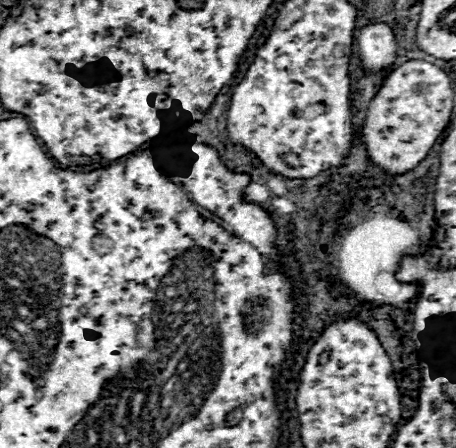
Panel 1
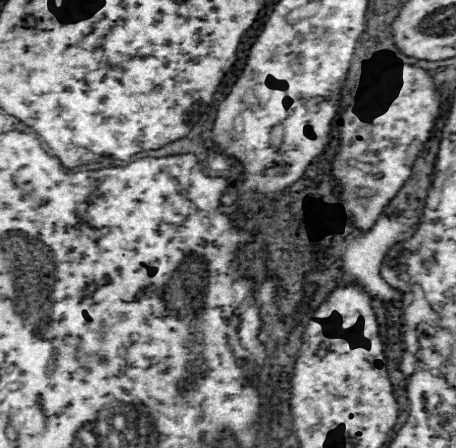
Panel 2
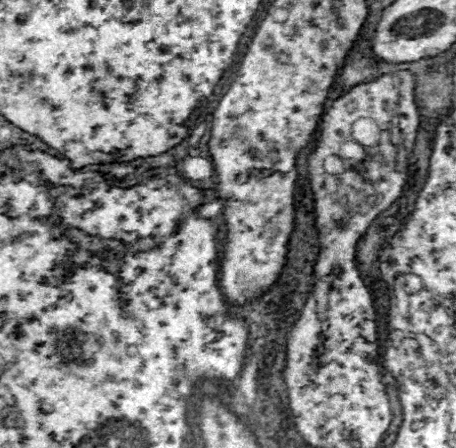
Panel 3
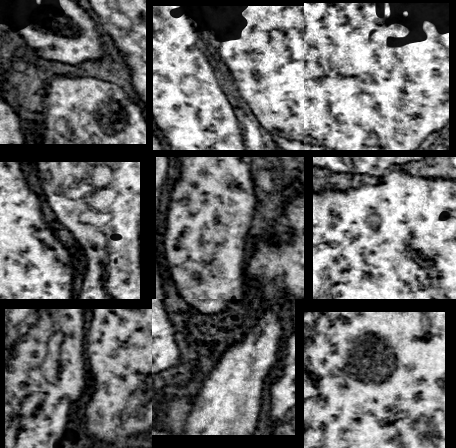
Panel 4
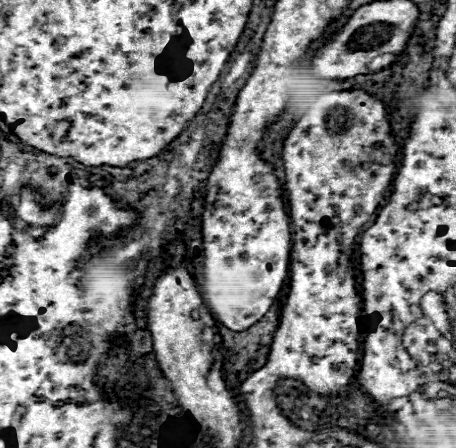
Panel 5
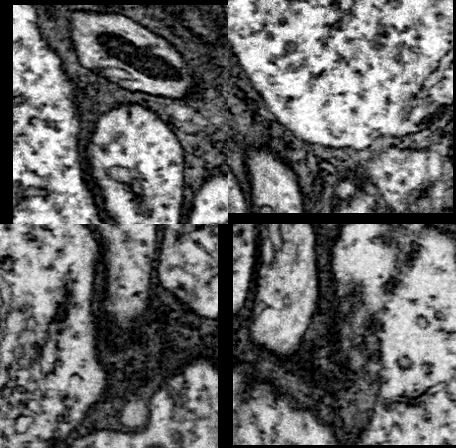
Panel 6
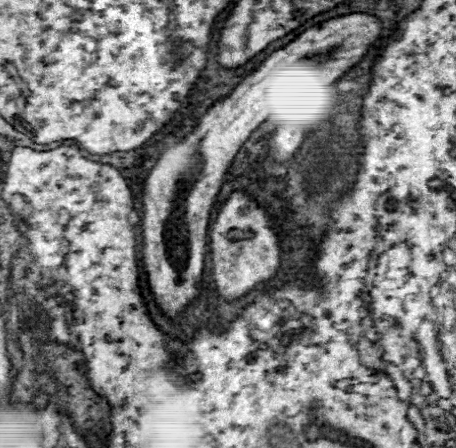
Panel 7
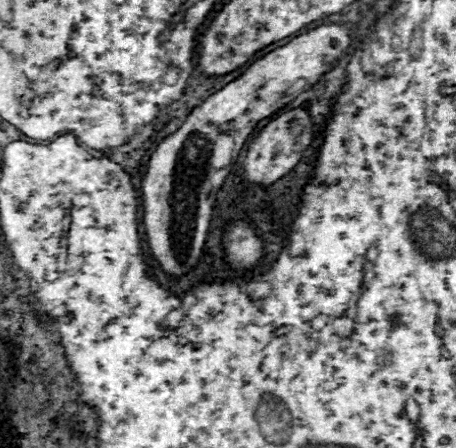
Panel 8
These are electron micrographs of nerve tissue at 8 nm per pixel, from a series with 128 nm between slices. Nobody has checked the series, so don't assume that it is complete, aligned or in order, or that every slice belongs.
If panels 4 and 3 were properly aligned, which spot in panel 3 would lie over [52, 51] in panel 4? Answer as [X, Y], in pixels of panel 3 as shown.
[397, 57]

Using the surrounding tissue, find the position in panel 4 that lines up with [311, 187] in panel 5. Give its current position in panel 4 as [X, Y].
[132, 199]

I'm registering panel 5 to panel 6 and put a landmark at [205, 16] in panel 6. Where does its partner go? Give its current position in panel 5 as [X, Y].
[262, 12]

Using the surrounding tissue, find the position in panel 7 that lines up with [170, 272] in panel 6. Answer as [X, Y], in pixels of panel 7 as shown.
[274, 273]

